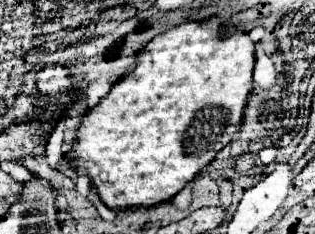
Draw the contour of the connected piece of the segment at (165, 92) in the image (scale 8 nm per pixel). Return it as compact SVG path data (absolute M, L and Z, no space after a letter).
M218 18L186 22L158 34L136 54L136 68L114 84L106 98L84 112L72 146L70 168L84 170L98 198L110 210L150 208L172 200L232 140L252 82L254 46L246 32L220 26Z

